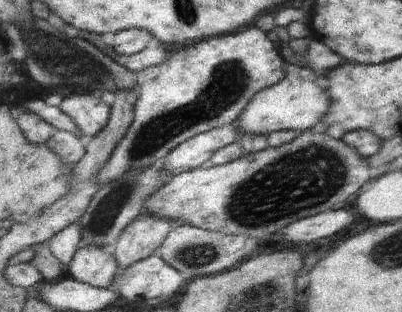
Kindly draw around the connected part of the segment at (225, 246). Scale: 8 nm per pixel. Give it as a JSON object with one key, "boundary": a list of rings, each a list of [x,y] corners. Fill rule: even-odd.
{"boundary":[[[181,223],[173,228],[169,235],[166,235],[157,254],[168,265],[174,267],[186,282],[189,282],[194,278],[224,272],[240,265],[249,253],[245,247],[246,240],[244,236],[222,234]]]}

